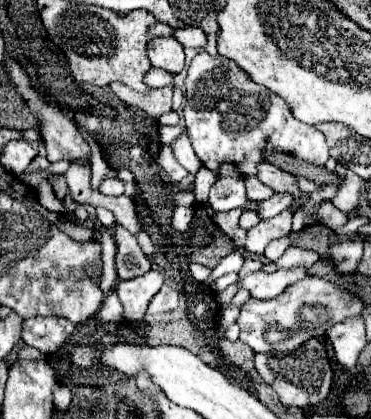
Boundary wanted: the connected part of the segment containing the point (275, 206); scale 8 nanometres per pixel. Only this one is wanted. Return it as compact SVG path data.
M274 194L274 196L270 196L270 198L262 200L262 202L258 202L258 206L254 208L254 212L258 212L258 216L260 216L262 220L266 220L266 218L272 218L272 216L280 214L280 212L286 210L286 208L302 206L304 202L306 202L306 198L300 200L300 202L296 202L292 196L286 196L286 194Z

